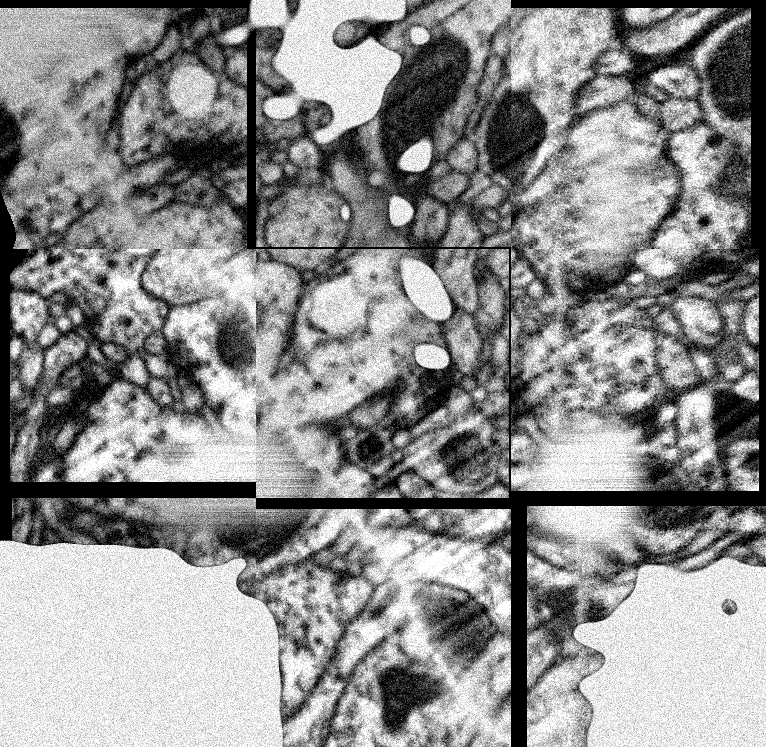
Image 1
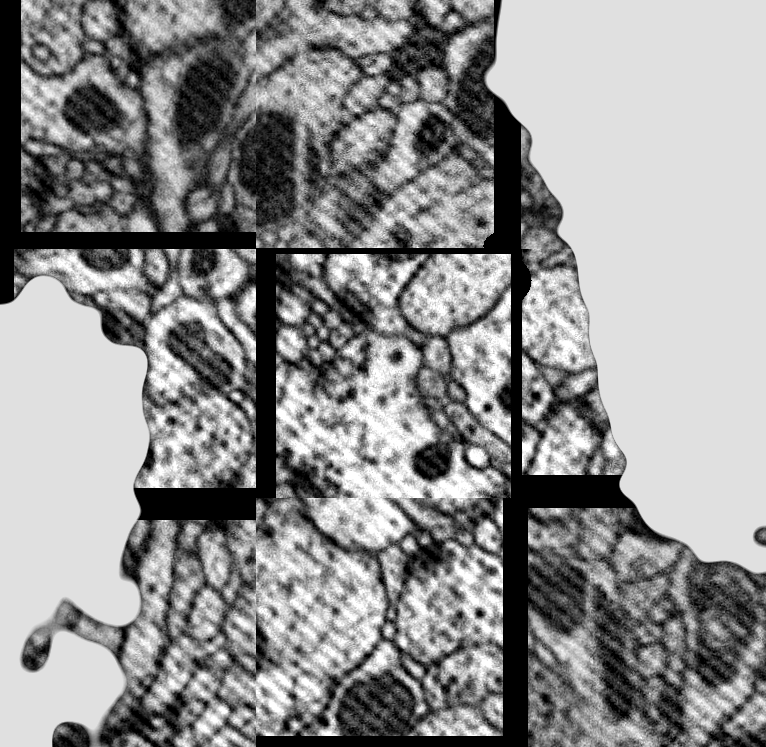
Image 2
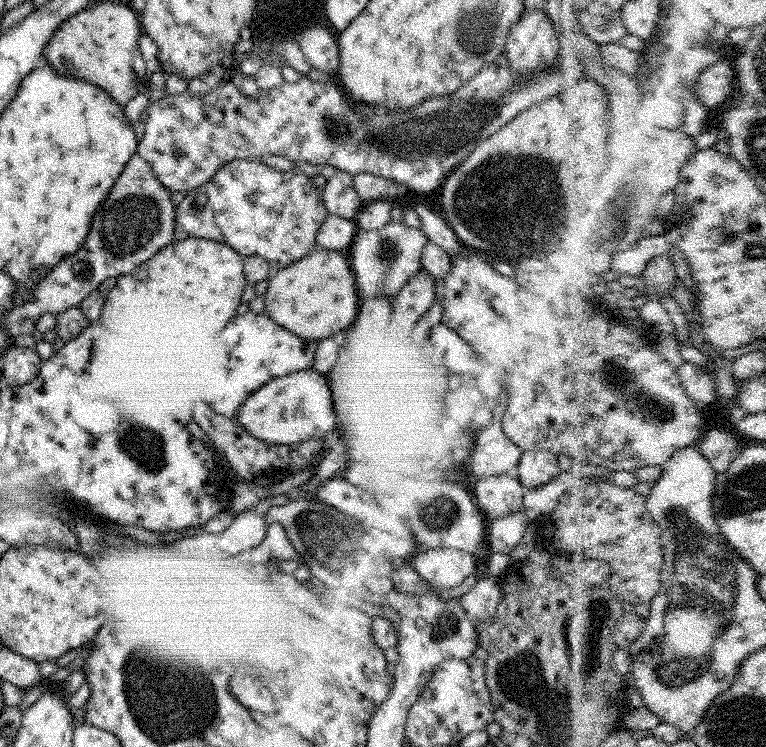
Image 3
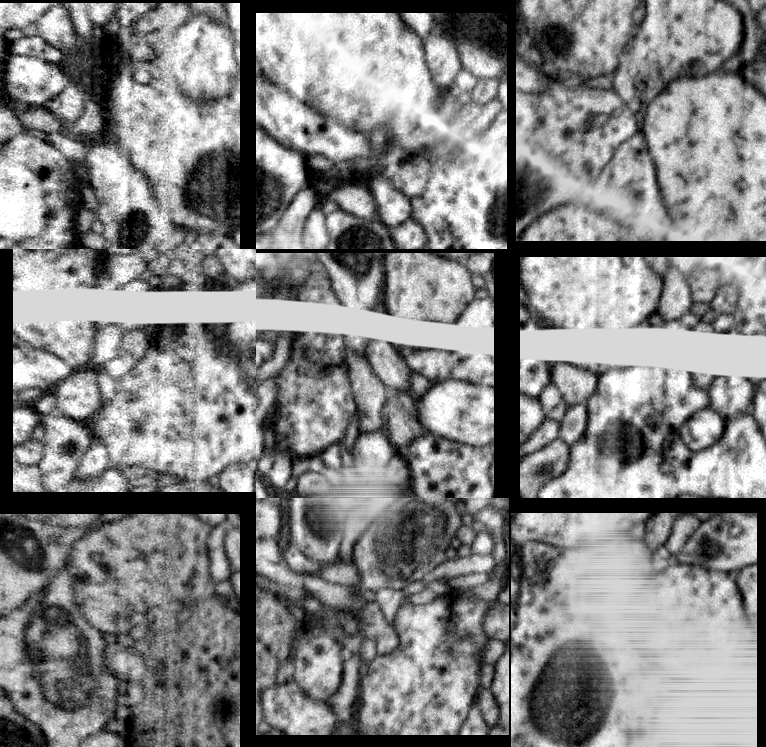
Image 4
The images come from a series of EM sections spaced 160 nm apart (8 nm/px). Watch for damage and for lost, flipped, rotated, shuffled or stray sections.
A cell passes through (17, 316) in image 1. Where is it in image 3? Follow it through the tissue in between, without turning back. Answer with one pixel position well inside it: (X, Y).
(19, 366)

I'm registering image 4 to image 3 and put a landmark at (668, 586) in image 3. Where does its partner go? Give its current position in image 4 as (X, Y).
(77, 619)

